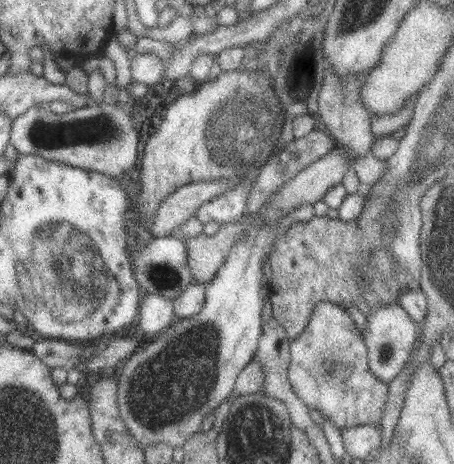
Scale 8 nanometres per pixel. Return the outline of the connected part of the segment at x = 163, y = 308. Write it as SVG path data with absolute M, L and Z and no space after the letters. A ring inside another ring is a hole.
M143 293L139 301L138 328L147 340L156 337L175 319L172 301L160 295Z

